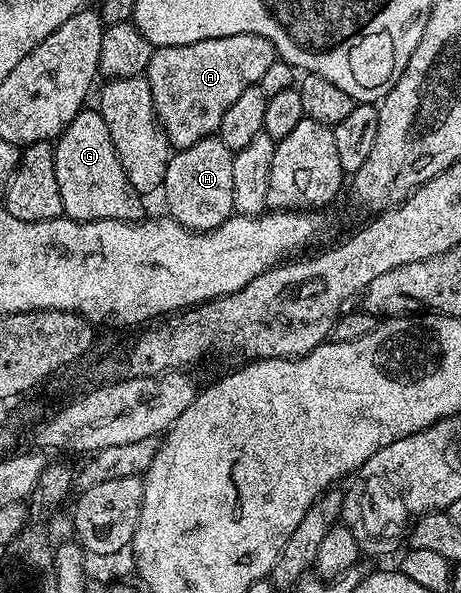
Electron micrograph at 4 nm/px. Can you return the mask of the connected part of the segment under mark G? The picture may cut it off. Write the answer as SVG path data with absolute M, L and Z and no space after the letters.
M81 110L54 141L54 174L58 178L58 194L62 194L64 216L70 220L130 220L137 221L145 215L141 193L130 186L126 170L114 150L110 130L98 110Z

